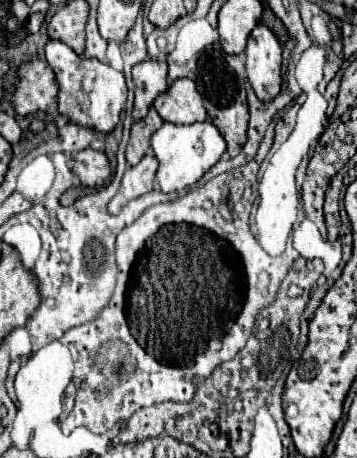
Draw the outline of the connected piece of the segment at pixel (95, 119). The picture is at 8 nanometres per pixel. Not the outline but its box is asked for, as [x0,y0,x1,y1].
[45,39,127,133]

